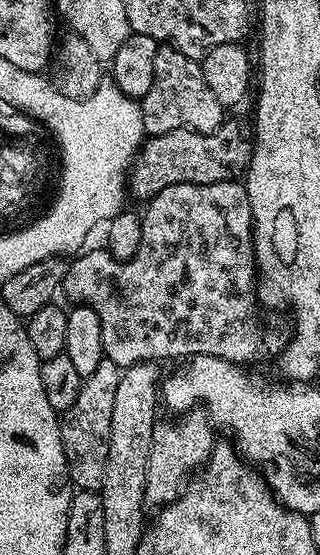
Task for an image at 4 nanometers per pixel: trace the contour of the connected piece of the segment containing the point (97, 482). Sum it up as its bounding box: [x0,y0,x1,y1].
[61,360,123,491]

